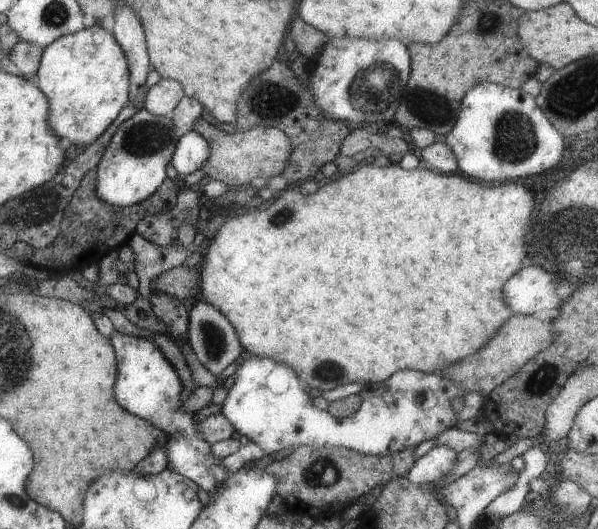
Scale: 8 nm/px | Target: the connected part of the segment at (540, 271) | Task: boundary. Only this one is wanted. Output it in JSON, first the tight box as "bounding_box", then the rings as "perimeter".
{"bounding_box":[506,265,562,314],"perimeter":[[[526,265],[506,281],[506,303],[514,314],[533,314],[554,309],[562,303],[556,293],[559,275],[540,265]]]}

